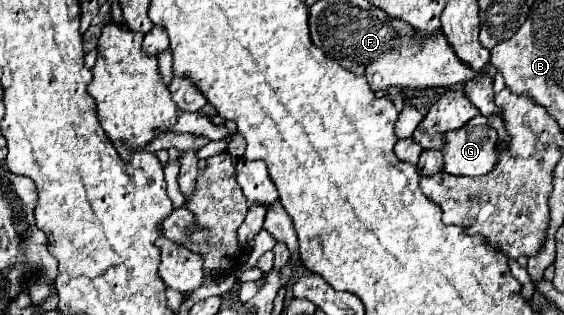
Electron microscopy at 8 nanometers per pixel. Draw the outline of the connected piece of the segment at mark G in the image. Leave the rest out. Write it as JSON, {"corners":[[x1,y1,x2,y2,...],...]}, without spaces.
{"corners":[[484,116,468,120,458,132,444,134,444,172,458,176,482,176,496,164,498,134]]}

